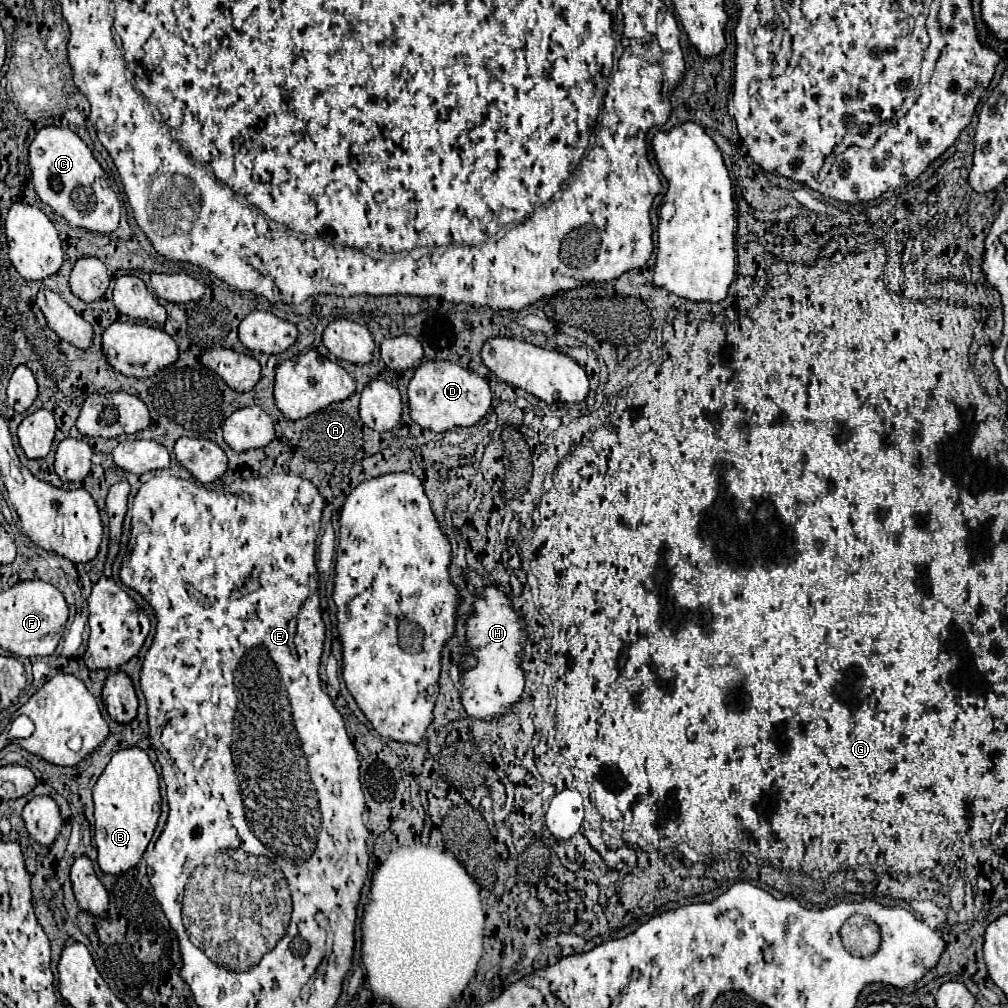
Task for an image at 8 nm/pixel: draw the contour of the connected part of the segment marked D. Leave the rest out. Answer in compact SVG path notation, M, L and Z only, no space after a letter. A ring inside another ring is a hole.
M447 360L423 362L413 374L407 394L413 422L433 432L445 432L455 426L473 426L485 418L491 406L489 384L481 376Z

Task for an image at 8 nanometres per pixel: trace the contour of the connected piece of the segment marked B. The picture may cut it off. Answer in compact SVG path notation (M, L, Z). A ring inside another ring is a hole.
M125 748L113 754L93 788L93 802L99 868L105 874L121 874L135 868L155 832L161 814L159 776L147 752L141 748Z

